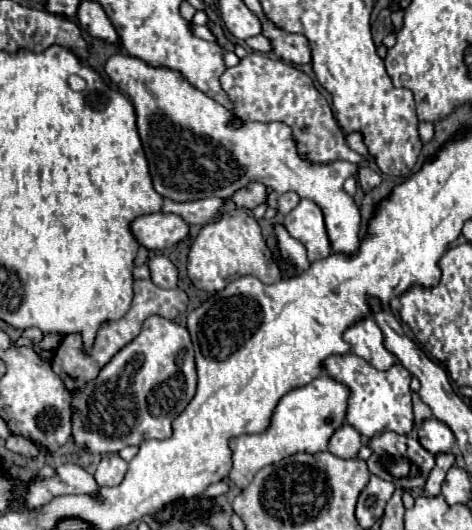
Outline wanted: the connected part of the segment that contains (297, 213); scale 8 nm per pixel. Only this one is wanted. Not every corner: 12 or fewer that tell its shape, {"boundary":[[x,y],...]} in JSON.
{"boundary":[[302,199],[284,227],[306,247],[310,261],[332,253],[324,215]]}

